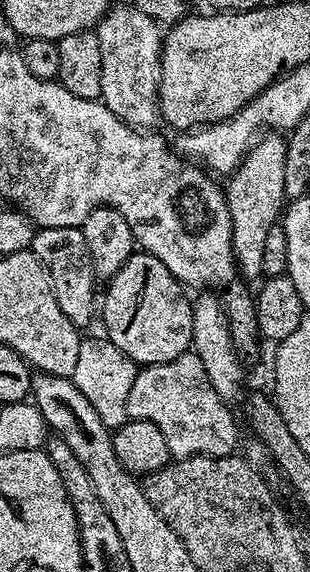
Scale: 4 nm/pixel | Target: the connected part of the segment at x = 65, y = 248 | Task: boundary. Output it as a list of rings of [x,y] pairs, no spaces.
[[[41,227],[31,239],[31,252],[45,265],[49,273],[49,285],[53,285],[53,297],[57,297],[57,306],[61,313],[73,321],[73,325],[86,329],[91,318],[97,315],[97,276],[95,266],[91,263],[89,245],[85,245],[85,233],[82,227]]]

